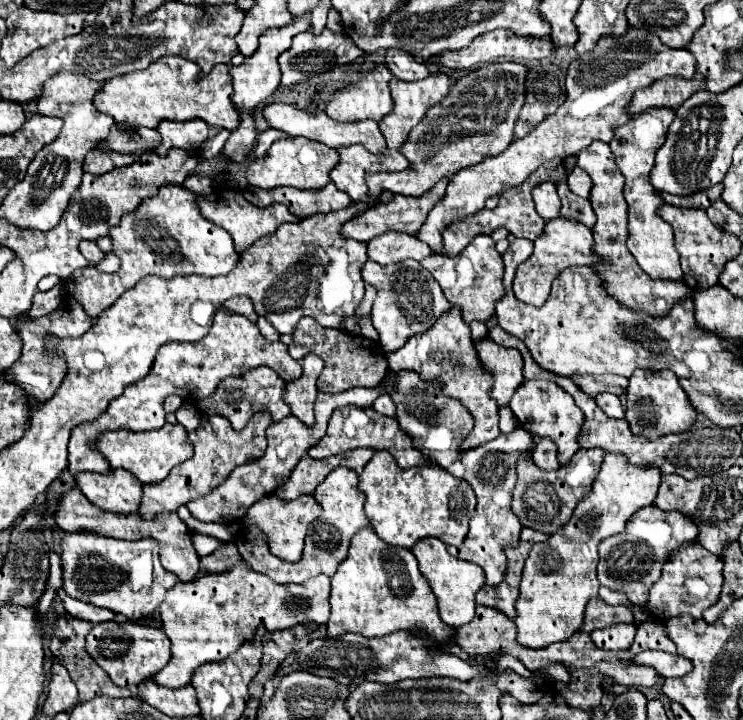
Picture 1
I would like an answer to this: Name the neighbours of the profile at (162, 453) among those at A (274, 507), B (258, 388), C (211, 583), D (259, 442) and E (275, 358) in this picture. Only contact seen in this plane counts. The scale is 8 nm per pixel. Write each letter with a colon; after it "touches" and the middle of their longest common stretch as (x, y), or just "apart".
A: apart
B: apart
C: apart
D: touches (177, 464)
E: touches (116, 430)

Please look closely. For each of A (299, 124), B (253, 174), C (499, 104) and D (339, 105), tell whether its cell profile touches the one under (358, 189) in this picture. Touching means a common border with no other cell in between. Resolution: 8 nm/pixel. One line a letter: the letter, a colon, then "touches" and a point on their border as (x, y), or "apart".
A: touches (363, 147)
B: touches (335, 166)
C: touches (387, 171)
D: apart

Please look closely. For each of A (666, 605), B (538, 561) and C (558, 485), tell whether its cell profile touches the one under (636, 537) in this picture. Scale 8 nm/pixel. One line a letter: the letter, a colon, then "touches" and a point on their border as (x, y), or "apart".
A: touches (662, 569)
B: touches (614, 535)
C: apart

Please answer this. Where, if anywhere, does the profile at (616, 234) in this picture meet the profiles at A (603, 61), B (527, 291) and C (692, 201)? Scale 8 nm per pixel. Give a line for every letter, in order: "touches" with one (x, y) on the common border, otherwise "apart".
A: touches (590, 143)
B: touches (591, 248)
C: apart

